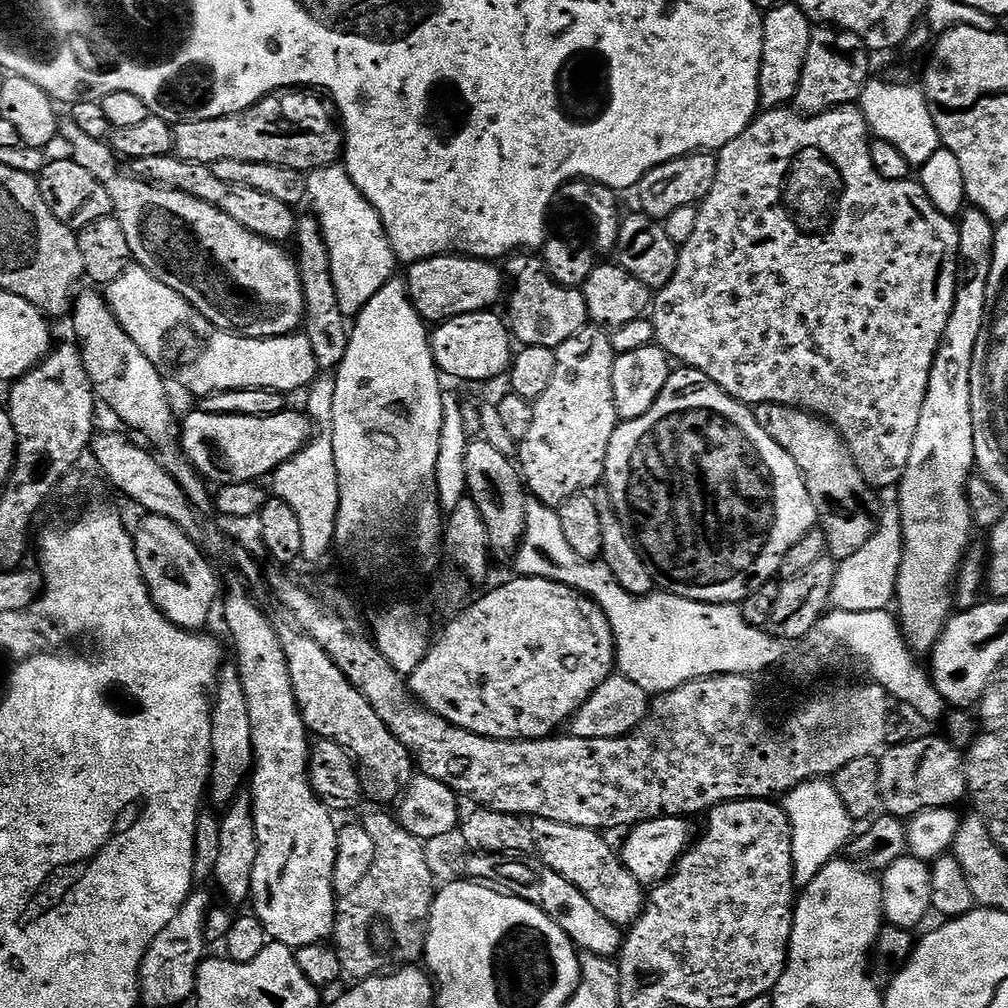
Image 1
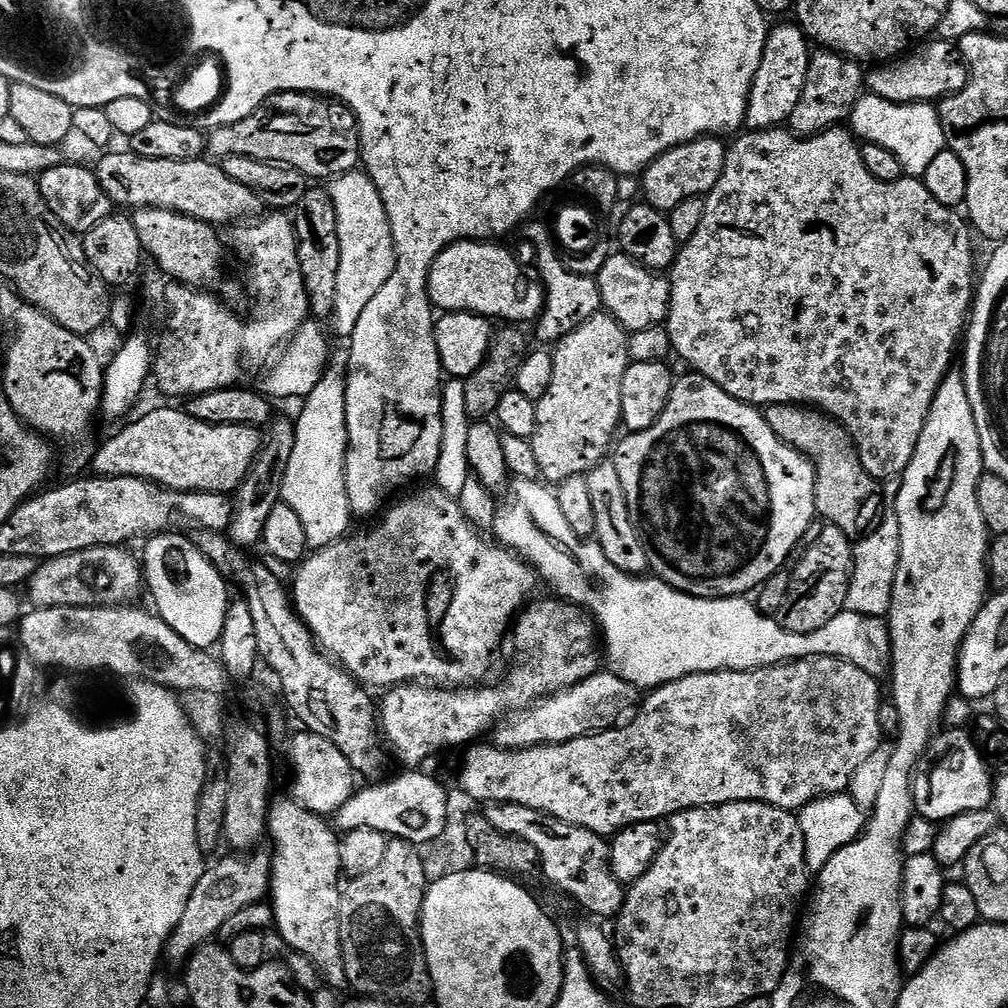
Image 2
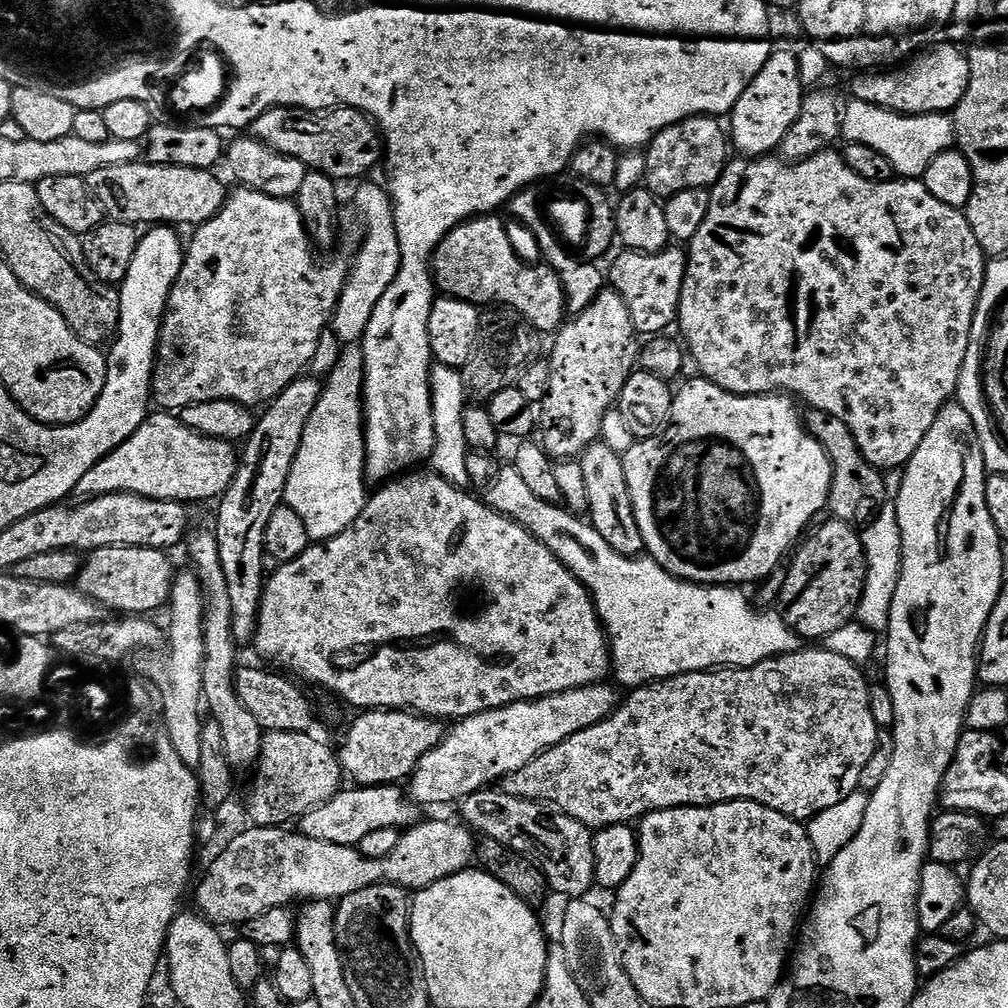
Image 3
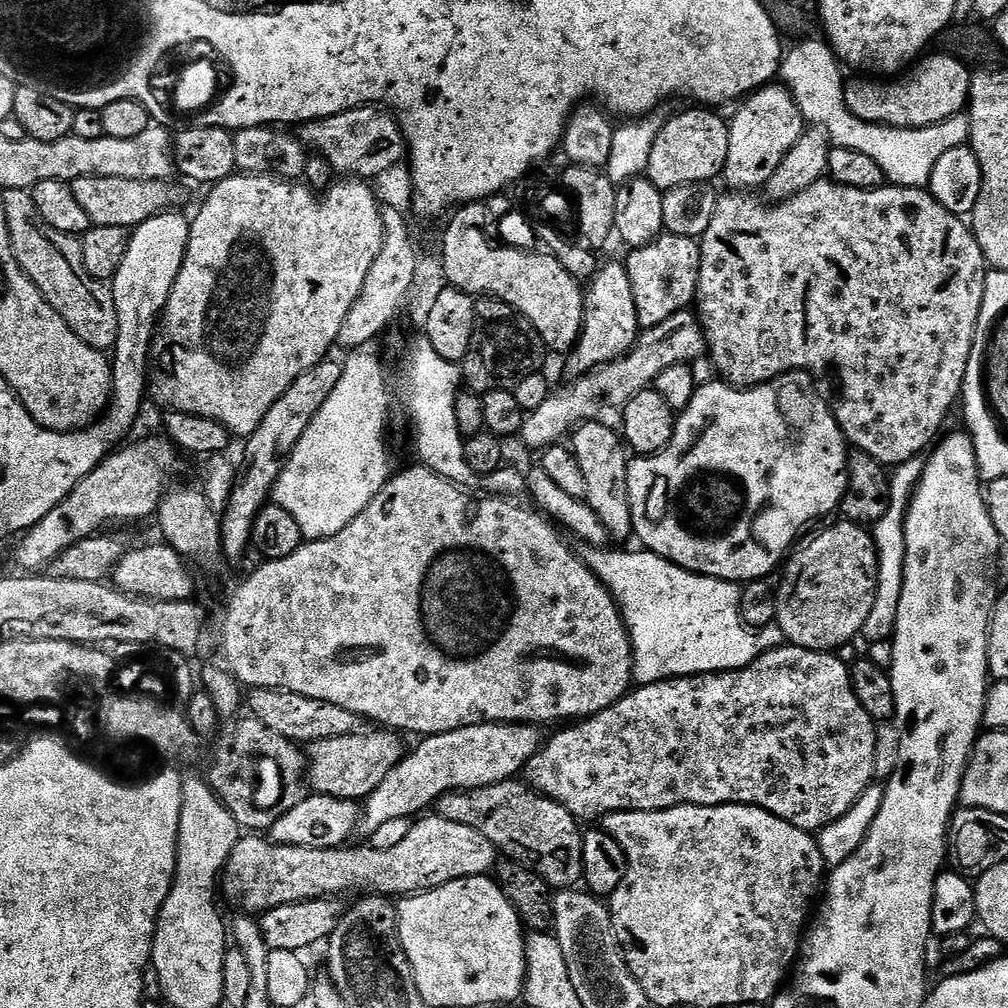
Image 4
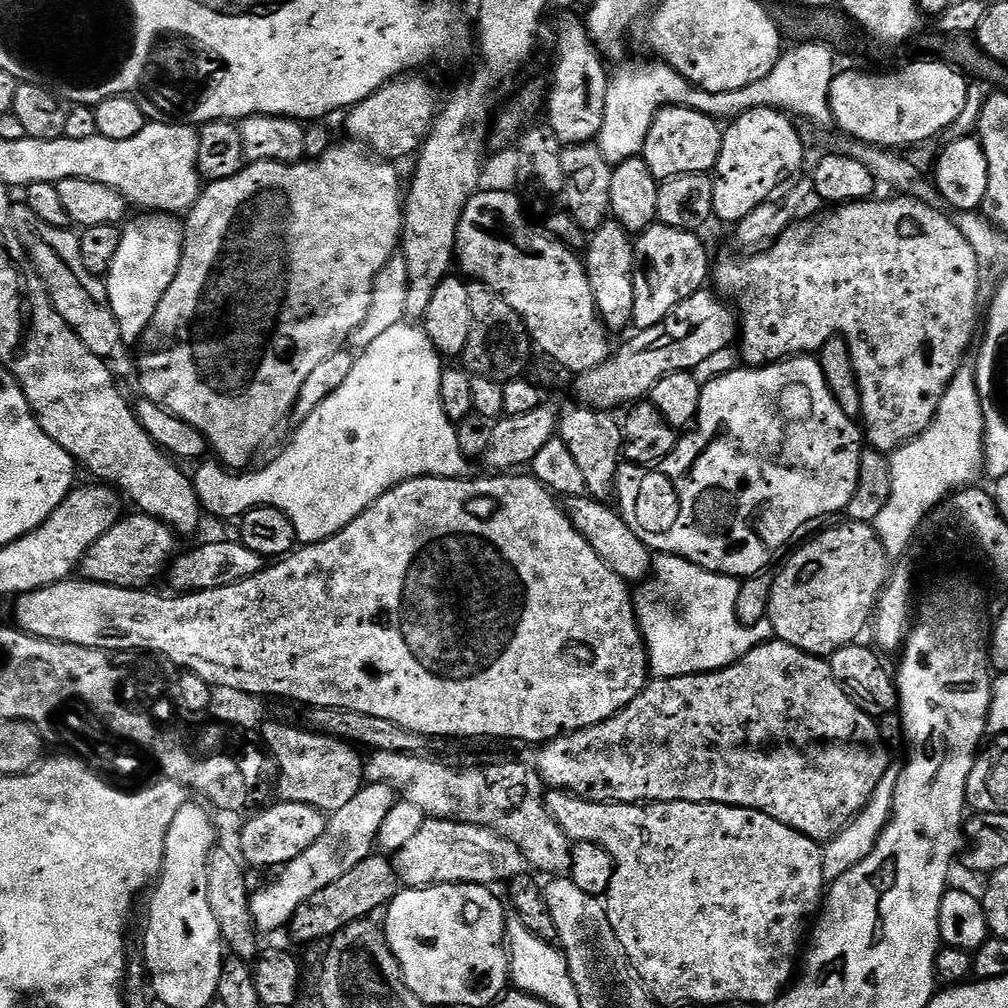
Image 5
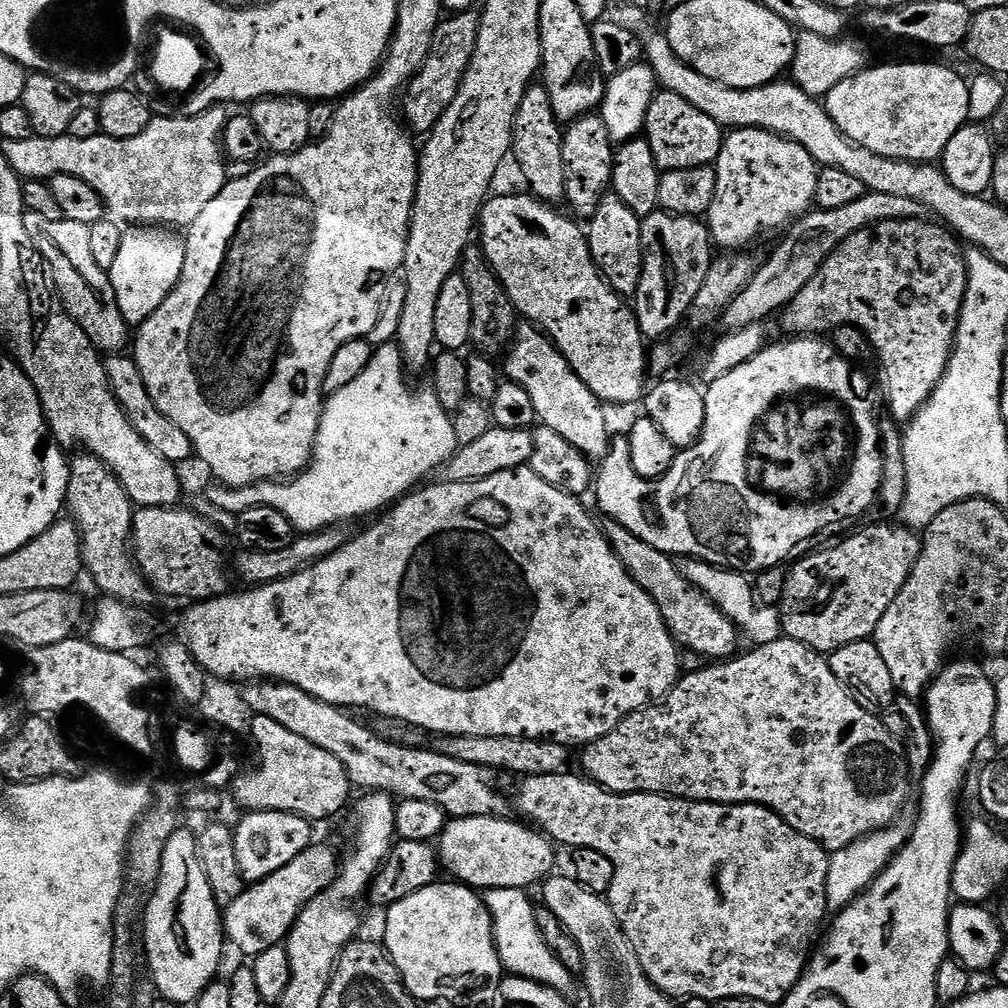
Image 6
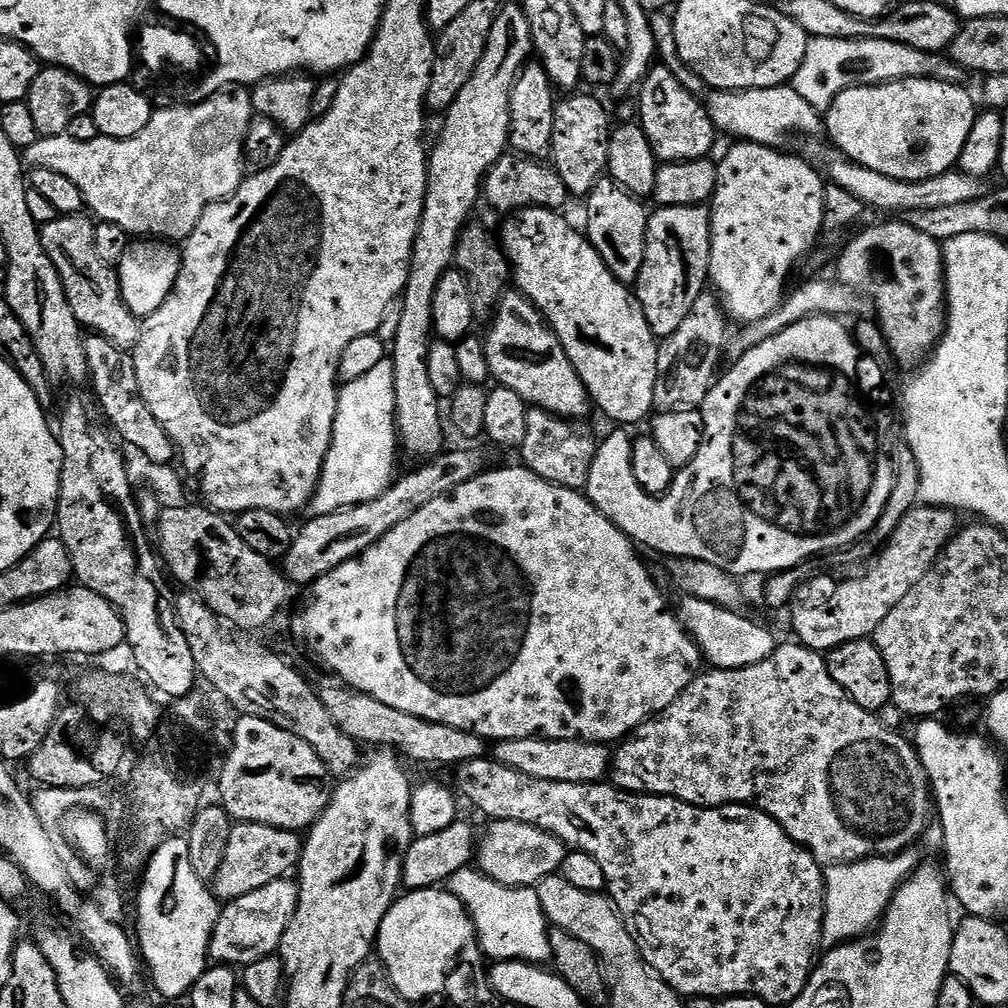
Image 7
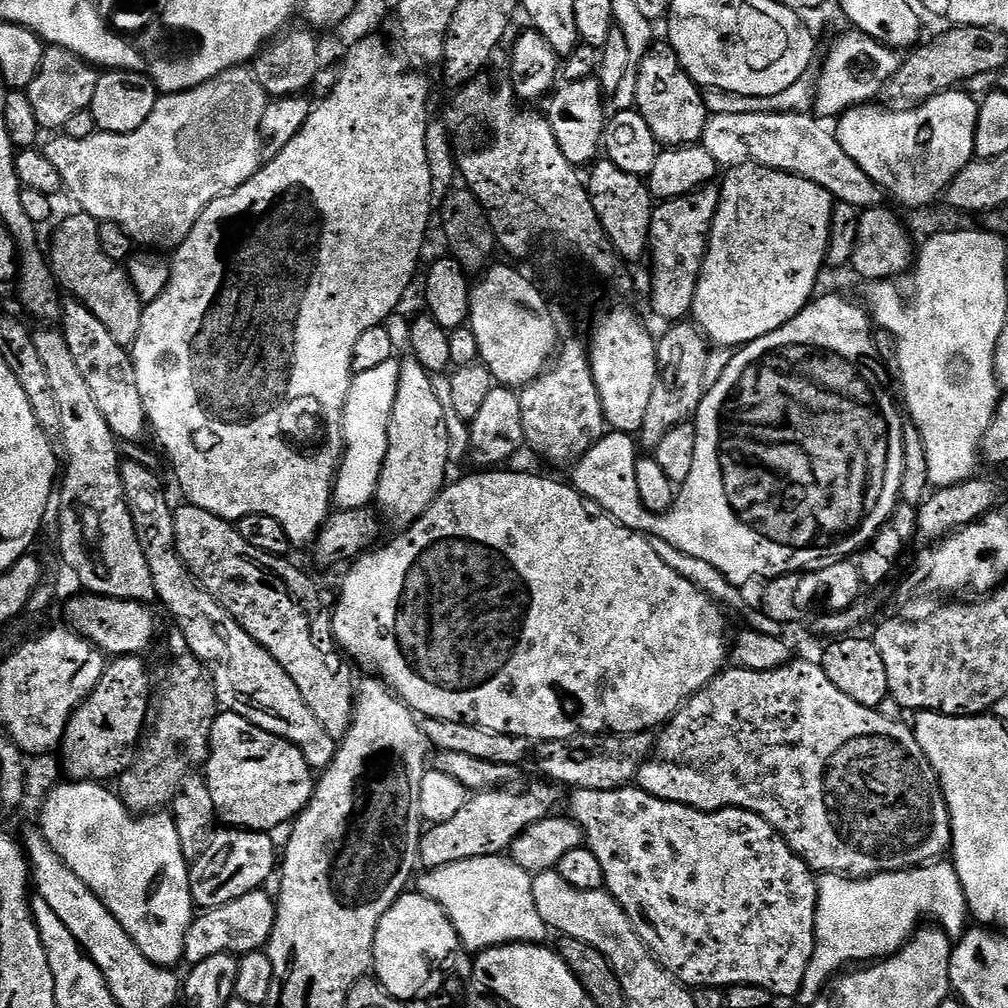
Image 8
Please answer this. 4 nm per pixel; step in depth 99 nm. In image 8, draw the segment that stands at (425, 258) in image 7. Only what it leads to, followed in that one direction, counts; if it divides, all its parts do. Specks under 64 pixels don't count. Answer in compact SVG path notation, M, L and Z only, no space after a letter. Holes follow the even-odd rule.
M414 358L400 360L394 406L390 410L388 449L374 497L375 503L380 503L379 511L388 512L400 530L416 521L446 487L444 475L448 472L448 451L452 448L448 437L450 412L432 380L435 380L433 373L427 372L422 362Z

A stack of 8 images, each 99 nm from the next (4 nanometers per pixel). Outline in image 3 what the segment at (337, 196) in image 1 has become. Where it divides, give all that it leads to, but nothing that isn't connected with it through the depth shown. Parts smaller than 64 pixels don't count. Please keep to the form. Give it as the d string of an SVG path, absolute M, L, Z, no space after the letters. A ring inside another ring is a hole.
M361 183L356 192L356 212L364 223L364 245L360 248L360 257L356 265L351 265L348 281L340 295L336 312L332 316L330 330L339 336L341 345L360 344L364 339L366 326L370 326L370 316L382 299L382 294L390 290L390 282L398 274L400 265L400 247L398 246L398 230L394 218L394 204L388 195L387 187L376 184Z

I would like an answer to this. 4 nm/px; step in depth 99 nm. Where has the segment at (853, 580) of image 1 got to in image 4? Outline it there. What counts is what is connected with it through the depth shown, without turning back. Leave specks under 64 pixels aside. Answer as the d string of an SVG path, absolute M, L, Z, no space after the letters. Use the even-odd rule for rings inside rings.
M919 459L908 460L905 464L895 465L890 476L892 495L888 502L886 514L871 529L872 538L876 541L878 554L878 586L874 598L874 610L870 610L870 618L866 618L863 639L872 644L891 641L896 630L898 618L898 602L902 598L902 582L904 581L904 563L906 562L906 534L904 533L904 513L908 511L910 494L915 492L916 484L924 472L924 464Z

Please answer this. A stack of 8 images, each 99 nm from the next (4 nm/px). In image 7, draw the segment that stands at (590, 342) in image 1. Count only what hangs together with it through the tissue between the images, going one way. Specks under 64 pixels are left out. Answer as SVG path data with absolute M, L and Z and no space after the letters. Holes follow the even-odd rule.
M601 178L594 190L587 196L588 241L598 250L602 262L614 274L616 280L629 286L635 285L638 274L642 270L642 262L646 254L646 230L648 228L649 209L644 209L641 197L632 196L621 184L611 178Z

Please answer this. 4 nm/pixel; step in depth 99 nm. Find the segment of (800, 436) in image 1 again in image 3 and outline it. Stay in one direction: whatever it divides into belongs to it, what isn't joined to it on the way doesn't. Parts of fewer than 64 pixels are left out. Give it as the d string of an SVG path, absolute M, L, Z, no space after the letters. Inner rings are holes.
M813 408L805 411L802 416L808 433L826 450L832 463L832 485L828 495L828 508L837 520L853 526L864 526L876 519L886 503L888 488L884 485L881 469L875 468L858 450L858 442L854 442L854 434L842 418L834 418L834 414L826 414Z

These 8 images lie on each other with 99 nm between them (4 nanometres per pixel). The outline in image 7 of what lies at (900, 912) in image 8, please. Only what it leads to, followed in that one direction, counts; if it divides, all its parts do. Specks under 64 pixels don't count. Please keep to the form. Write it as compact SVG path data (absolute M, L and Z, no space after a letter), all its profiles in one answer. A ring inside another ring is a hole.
M869 856L866 860L827 865L823 869L824 929L820 931L821 945L825 949L835 948L837 944L869 935L884 919L894 894L913 871L913 865L903 864L900 858L890 856Z

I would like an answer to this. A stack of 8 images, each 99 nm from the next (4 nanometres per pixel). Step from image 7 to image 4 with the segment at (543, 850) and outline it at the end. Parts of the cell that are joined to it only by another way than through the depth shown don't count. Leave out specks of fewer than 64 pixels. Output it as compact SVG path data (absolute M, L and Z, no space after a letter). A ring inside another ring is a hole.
M428 814L423 818L417 819L413 823L410 834L406 834L406 842L398 842L398 846L394 846L391 850L378 850L371 846L365 848L352 848L353 846L345 846L343 848L307 848L306 846L286 846L285 844L275 844L271 838L264 834L244 834L241 835L240 841L234 846L234 850L230 854L228 863L224 865L222 873L222 896L229 900L232 904L237 904L237 909L243 910L248 914L263 914L268 908L274 906L282 906L290 902L302 902L303 900L317 900L323 896L331 896L333 898L343 897L343 892L352 892L355 888L365 888L363 891L368 894L375 893L378 896L386 896L389 898L403 898L411 896L417 892L423 892L429 888L441 888L444 884L449 884L451 880L461 880L462 878L470 878L471 876L488 876L495 869L498 863L498 850L490 842L490 838L486 838L486 834L478 834L478 830L474 830L470 826L462 826L458 822L450 822L446 818L442 818L439 814Z

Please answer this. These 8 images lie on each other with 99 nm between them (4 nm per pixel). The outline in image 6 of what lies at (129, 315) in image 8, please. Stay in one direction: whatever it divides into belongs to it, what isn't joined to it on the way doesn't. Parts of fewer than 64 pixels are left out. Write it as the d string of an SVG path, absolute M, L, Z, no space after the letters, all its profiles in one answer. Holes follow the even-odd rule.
M25 211L26 234L30 234L32 245L42 254L50 269L50 279L55 295L63 304L68 316L90 338L93 348L101 354L120 354L130 344L130 326L118 310L118 298L114 294L112 277L94 262L90 251L90 230L82 222L70 222L63 219L53 222L38 214Z

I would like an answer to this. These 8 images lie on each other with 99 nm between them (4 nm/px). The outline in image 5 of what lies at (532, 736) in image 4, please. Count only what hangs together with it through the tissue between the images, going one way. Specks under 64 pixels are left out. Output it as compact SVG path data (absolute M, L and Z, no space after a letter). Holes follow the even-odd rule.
M365 783L342 810L331 813L328 828L310 850L298 854L289 864L283 865L279 869L277 878L273 884L265 886L261 892L253 891L252 913L257 929L261 933L276 932L280 927L291 925L294 914L302 902L308 898L314 898L320 890L326 890L338 878L344 874L350 874L358 862L362 862L366 857L373 855L376 848L378 830L382 830L382 822L386 819L386 814L396 805L398 799L397 789L389 784Z

